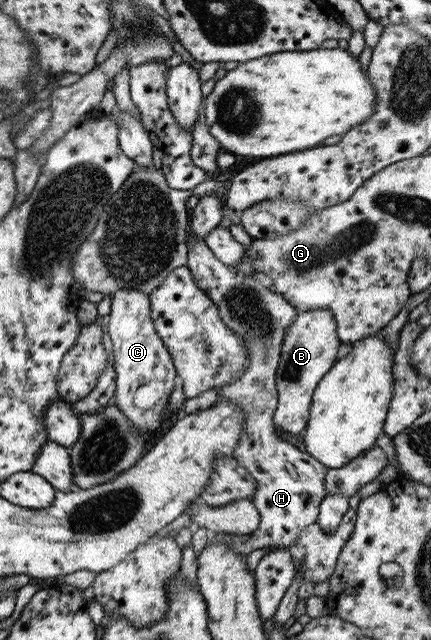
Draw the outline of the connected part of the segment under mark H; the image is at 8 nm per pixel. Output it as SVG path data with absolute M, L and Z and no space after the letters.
M186 239L186 247L185 266L189 268L196 285L217 307L223 326L244 340L248 354L248 368L241 376L218 388L217 401L227 399L237 403L244 414L244 428L232 457L255 479L256 487L251 502L260 516L259 526L253 532L239 536L209 533L207 543L225 541L230 549L240 555L265 546L285 550L294 544L299 532L316 522L320 502L326 495L324 482L328 472L307 451L299 450L297 446L283 440L281 430L273 422L273 413L278 404L275 377L281 341L298 311L272 288L261 285L251 276L241 276L223 266L211 254L203 239Z

